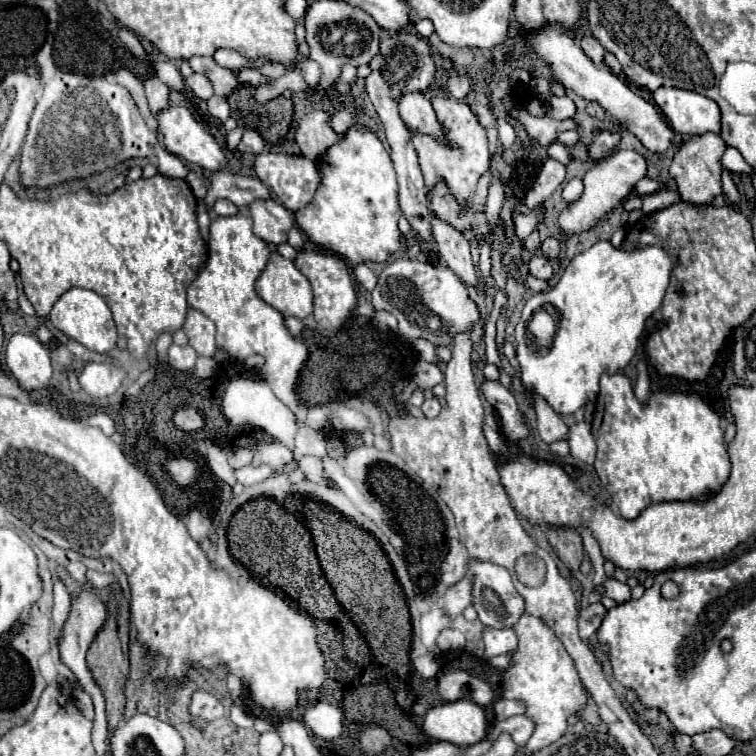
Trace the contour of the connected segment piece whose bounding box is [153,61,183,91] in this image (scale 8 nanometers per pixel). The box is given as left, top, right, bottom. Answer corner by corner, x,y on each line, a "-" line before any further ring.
169,61
155,63
153,67
155,67
155,71
157,71
157,77
159,77
163,83
167,83
169,87
179,89
179,91
183,89
183,77
181,77
179,69
177,69
177,67
173,67

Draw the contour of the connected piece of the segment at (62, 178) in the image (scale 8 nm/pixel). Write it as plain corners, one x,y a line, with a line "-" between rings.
57,71
51,79
45,81
43,93
29,121
19,157
19,183
23,189
51,189
59,183
99,175
105,169
113,169
127,159
145,159
159,155
159,151
163,151
163,147
159,145
157,133
145,125
127,89
117,85
111,77
85,77

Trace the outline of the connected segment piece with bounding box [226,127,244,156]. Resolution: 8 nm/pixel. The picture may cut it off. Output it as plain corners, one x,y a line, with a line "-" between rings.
238,127
229,132
226,136
226,147
233,156
235,156
235,151
237,149
239,141
241,140
243,132
244,129

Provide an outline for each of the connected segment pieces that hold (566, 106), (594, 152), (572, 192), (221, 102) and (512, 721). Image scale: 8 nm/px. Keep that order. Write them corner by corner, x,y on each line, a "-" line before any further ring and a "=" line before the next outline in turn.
553,97
547,103
547,117
557,119
557,121
565,121
569,117
573,117
575,113
575,103
569,97
=
595,129
593,139
587,147
591,161
601,161
605,157
611,157
617,151
617,145
621,143
621,133
607,131
607,129
=
571,179
567,185
565,185
565,189
563,189
563,199
567,201
567,203
575,203
581,195
583,195
583,181
581,179
=
213,95
209,101
207,101
207,109
209,109
209,115
219,119
219,121
227,121
229,119
229,105
223,97
219,95
=
519,715
519,717
511,717
503,719
503,721
497,721
489,733
489,739
491,741
497,741
499,736
507,732
511,735
514,742
519,746
524,746
533,733
533,725
531,725
531,719
525,717
525,715

